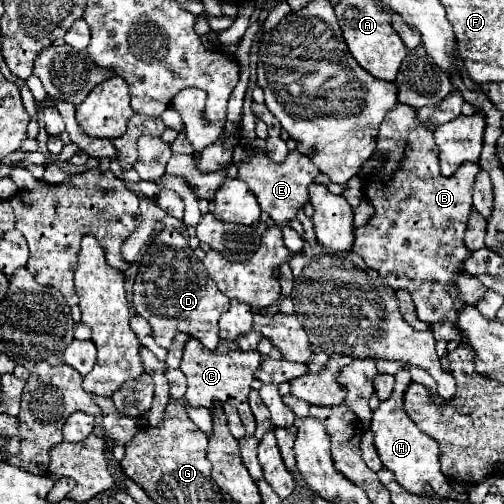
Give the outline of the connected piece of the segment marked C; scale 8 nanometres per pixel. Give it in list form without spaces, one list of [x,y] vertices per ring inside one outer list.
[[[189,339],[185,345],[183,361],[181,361],[181,371],[187,377],[187,393],[185,399],[191,407],[207,407],[217,403],[229,403],[239,411],[239,417],[245,427],[245,435],[251,437],[255,433],[255,419],[247,403],[247,395],[251,391],[251,383],[255,379],[255,369],[261,363],[261,353],[259,351],[241,351],[237,343],[225,343],[221,341],[217,351],[205,349],[197,339]]]

